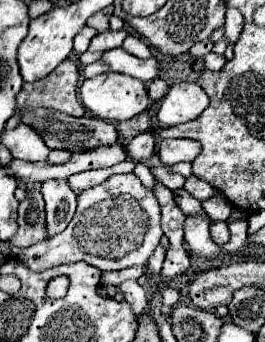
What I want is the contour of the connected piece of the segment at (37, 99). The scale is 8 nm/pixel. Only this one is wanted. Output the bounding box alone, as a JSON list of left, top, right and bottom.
[17,60,85,116]

